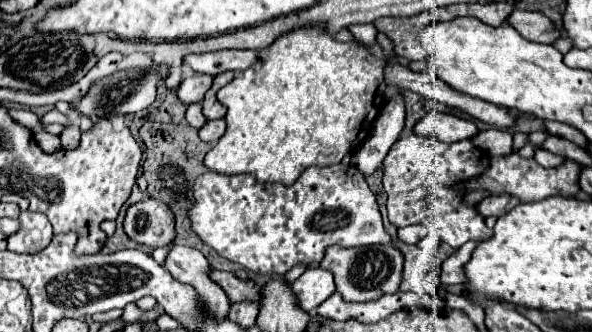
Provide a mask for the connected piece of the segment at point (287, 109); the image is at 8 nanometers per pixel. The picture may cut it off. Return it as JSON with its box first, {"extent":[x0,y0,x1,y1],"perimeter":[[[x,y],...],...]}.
{"extent":[203,26,387,186],"perimeter":[[[319,26],[299,28],[299,30],[293,30],[293,34],[281,36],[279,40],[275,40],[269,48],[265,48],[261,52],[261,60],[255,66],[251,66],[243,74],[235,76],[233,82],[229,82],[227,86],[223,86],[219,90],[217,98],[219,98],[221,104],[227,106],[227,116],[225,116],[227,130],[225,130],[223,138],[219,138],[219,142],[205,154],[203,164],[209,170],[219,172],[219,174],[227,174],[227,176],[253,174],[257,182],[279,182],[279,184],[285,184],[285,186],[291,186],[303,174],[303,170],[307,170],[309,166],[333,166],[333,164],[339,164],[343,160],[343,156],[351,154],[351,150],[355,150],[355,146],[359,146],[371,134],[371,126],[373,126],[373,122],[375,122],[375,118],[379,114],[379,106],[383,106],[385,90],[387,90],[387,86],[383,82],[383,64],[385,64],[385,60],[373,56],[373,52],[369,48],[365,48],[365,46],[361,46],[357,42],[353,42],[353,44],[337,42],[329,34],[319,30]]]}

